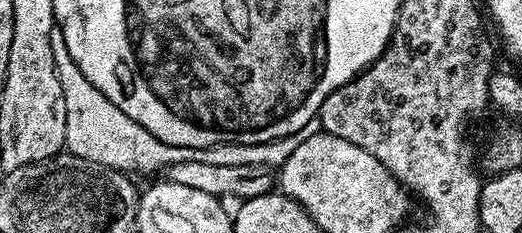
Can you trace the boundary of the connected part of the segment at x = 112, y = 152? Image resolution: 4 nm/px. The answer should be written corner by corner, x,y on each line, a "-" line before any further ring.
59,28
50,32
50,48
54,52
54,64
58,72
58,80
62,84
62,96
66,100
66,136
64,145
67,153
78,156
82,160
96,162
100,166
108,166
111,170
160,170
182,164
188,160
199,160
202,164
262,164
279,168
294,152
294,148
300,147
310,136
321,133
319,117
311,118
298,132
287,134
285,138
275,138
269,142
258,144
238,144
226,142
223,146
210,146
197,148
195,146
171,146
162,140
158,140
142,124
130,120
122,108
115,106
107,96
74,64
70,56
70,48
66,48
64,33

